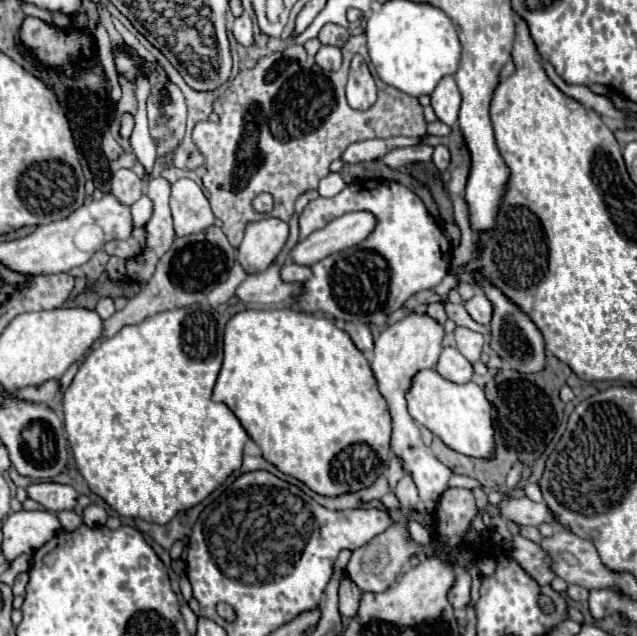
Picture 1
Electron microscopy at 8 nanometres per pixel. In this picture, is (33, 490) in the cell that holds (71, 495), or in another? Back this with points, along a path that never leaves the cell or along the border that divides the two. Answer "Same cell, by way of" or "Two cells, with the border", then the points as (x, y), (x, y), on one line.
Same cell, by way of (51, 487)

